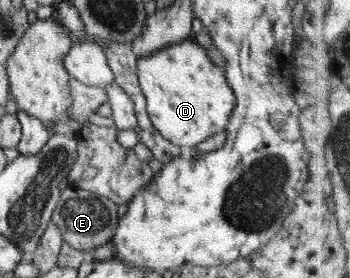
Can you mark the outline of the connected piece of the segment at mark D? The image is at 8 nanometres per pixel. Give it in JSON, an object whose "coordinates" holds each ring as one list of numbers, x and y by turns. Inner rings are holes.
{"coordinates":[[188,36,182,42,151,52,145,57,139,58,136,67,141,91,147,100,149,119,168,142,172,142,174,146,180,146,180,148,187,146,194,149,204,140,212,138,213,134,225,130,236,97,226,80,225,70,212,62,208,56,208,49,200,46,196,39,192,40]]}

